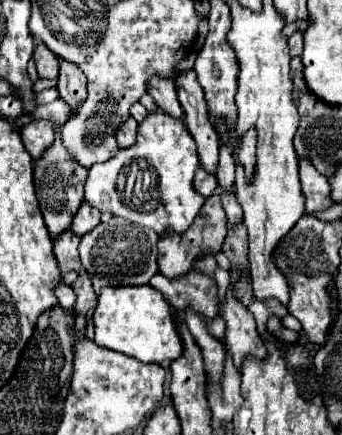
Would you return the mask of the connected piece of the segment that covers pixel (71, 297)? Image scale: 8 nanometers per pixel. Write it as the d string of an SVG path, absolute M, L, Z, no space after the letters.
M61 282L55 288L55 294L59 298L59 306L65 308L65 310L69 310L69 312L73 312L73 316L77 316L77 310L75 310L75 292L71 290L71 286L67 286L67 284Z

